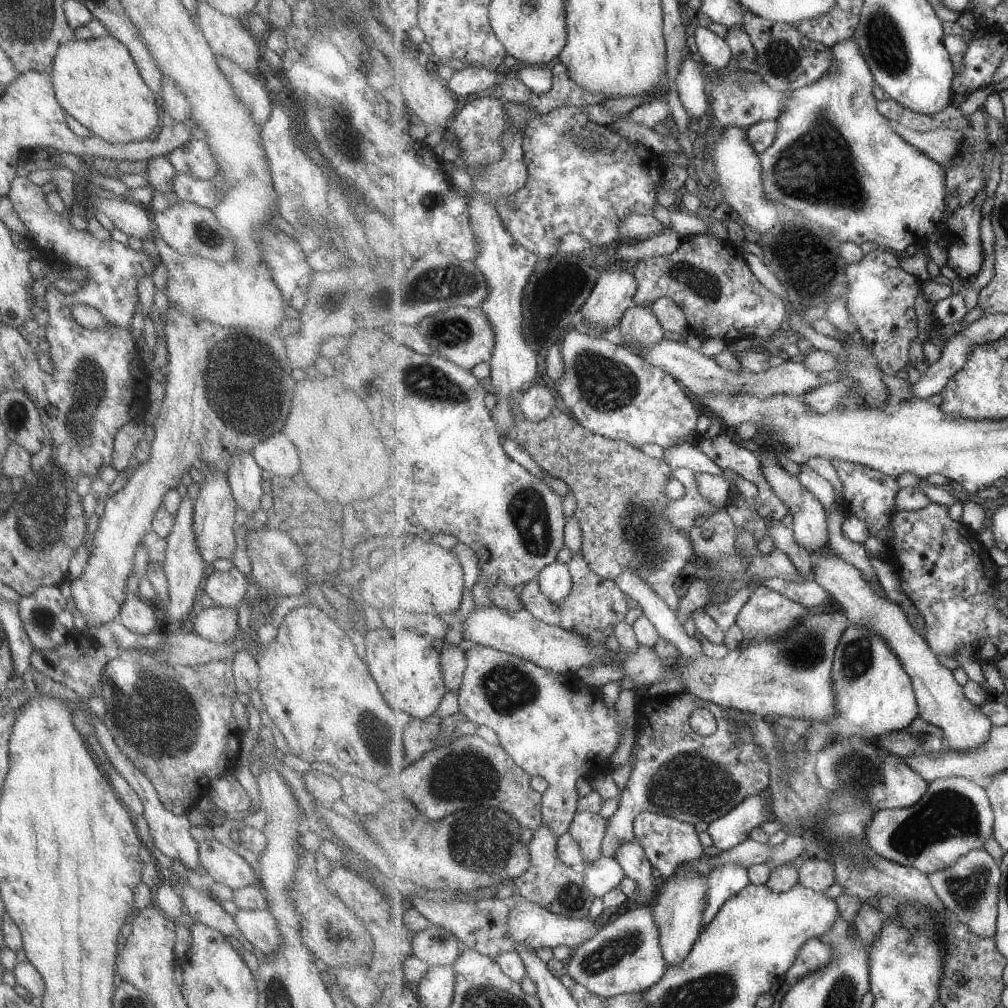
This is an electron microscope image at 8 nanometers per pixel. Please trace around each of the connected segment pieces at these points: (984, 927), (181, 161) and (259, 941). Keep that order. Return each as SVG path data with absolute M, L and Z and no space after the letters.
M972 850L961 857L951 869L945 869L930 876L931 884L946 904L946 907L964 922L971 932L984 939L994 938L998 924L998 904L1002 881L1000 862L993 860L986 851Z
M189 139L185 144L165 153L163 158L175 172L188 174L196 179L209 179L214 176L217 165L209 152L206 142Z
M239 909L232 919L240 930L242 938L253 946L255 952L271 955L280 946L282 940L279 929L267 909Z

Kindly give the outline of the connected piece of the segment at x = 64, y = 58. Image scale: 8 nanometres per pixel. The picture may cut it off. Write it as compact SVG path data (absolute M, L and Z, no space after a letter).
M108 34L87 40L73 38L60 44L48 75L55 100L63 112L101 140L144 141L164 120L158 100L141 80L129 51Z

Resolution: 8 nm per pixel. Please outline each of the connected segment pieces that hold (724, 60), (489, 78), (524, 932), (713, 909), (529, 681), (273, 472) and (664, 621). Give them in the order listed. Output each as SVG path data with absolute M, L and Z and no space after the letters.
M700 22L699 27L695 28L694 42L703 62L715 70L725 68L729 60L734 58L732 47L729 46L727 39L717 36L713 30Z
M468 65L466 69L457 71L447 83L455 96L467 96L473 92L480 92L490 84L495 85L495 71L479 65Z
M519 901L512 905L508 918L509 934L514 938L517 946L527 945L536 948L551 947L554 949L559 945L567 945L569 948L579 948L587 941L594 939L606 924L606 913L596 919L577 919L573 916L566 917L552 913L542 906L533 904L531 901Z
M729 861L713 867L709 872L706 891L707 908L704 912L704 928L717 916L721 907L752 882L748 868Z
M477 645L471 647L467 652L468 667L464 674L462 685L458 690L459 710L469 720L471 726L487 726L491 728L497 736L499 736L500 745L508 751L510 755L532 776L541 776L547 780L549 786L543 794L543 815L546 825L558 836L570 832L570 826L573 819L576 817L577 804L575 784L579 780L579 776L583 778L590 778L604 775L604 772L609 769L611 763L610 758L613 753L616 753L619 741L624 735L624 725L617 718L617 710L614 706L613 709L607 708L603 702L603 694L601 687L593 685L585 685L579 681L575 673L556 673L550 670L545 670L537 666L534 662L519 658L518 656L506 653L505 651L497 650L495 647L488 647L485 645Z
M282 432L258 442L250 450L250 455L255 464L271 476L291 477L299 470L295 447Z
M632 570L625 571L619 578L616 578L615 582L621 587L621 590L625 591L632 604L640 608L643 614L647 615L647 618L653 622L657 627L660 636L667 640L675 652L685 653L686 655L698 655L701 654L701 642L692 636L687 636L685 630L676 615L676 612L667 604L666 600L663 600L657 594L653 587L649 586L645 579L638 577Z

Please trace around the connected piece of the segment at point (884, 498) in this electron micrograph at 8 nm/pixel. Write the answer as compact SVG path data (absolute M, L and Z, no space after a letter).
M840 458L830 461L835 468L842 484L842 507L846 515L855 516L862 521L870 523L870 536L880 538L883 542L892 543L896 537L896 530L892 525L892 518L897 510L896 496L900 493L901 486L895 477L886 475L879 469L869 468L859 463L852 463Z

